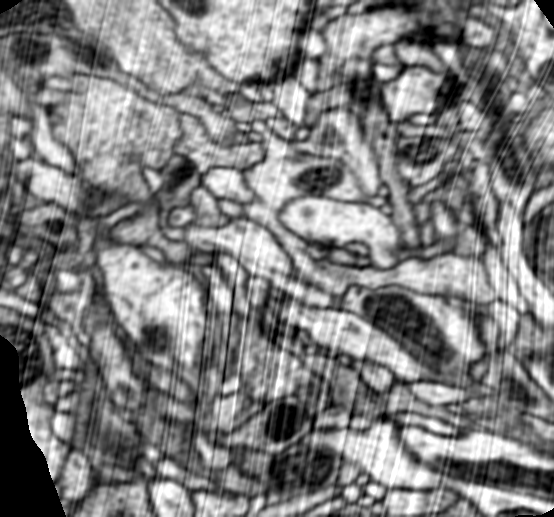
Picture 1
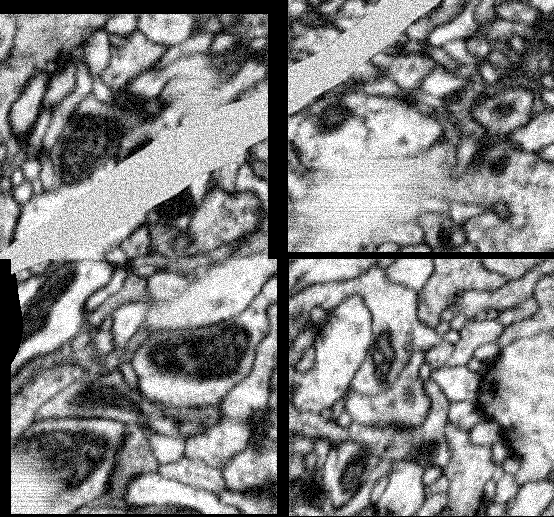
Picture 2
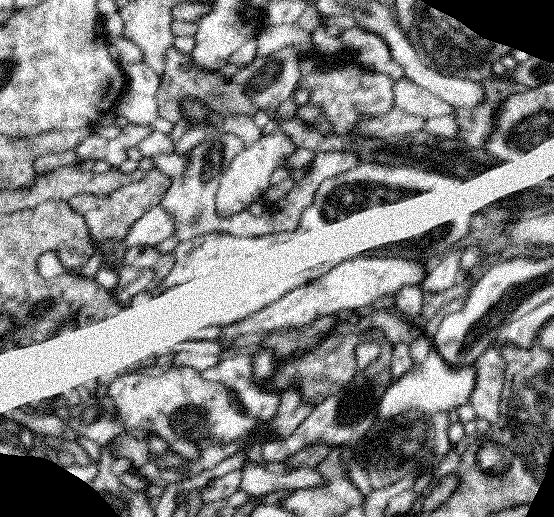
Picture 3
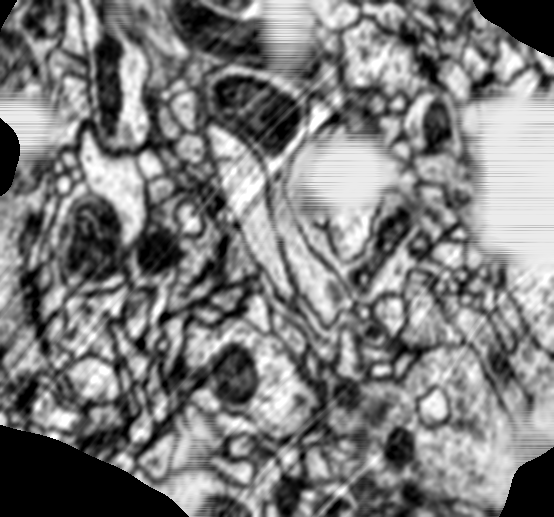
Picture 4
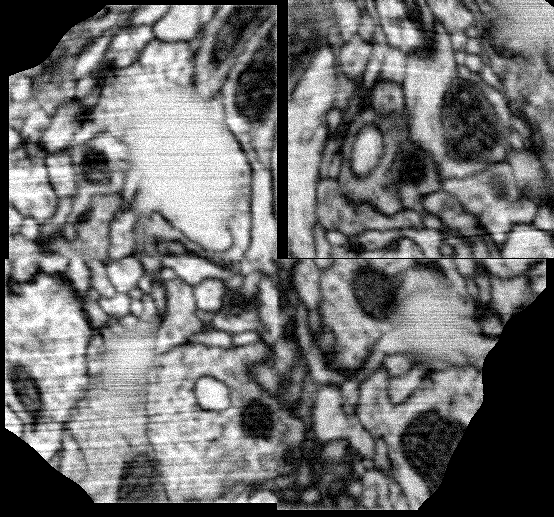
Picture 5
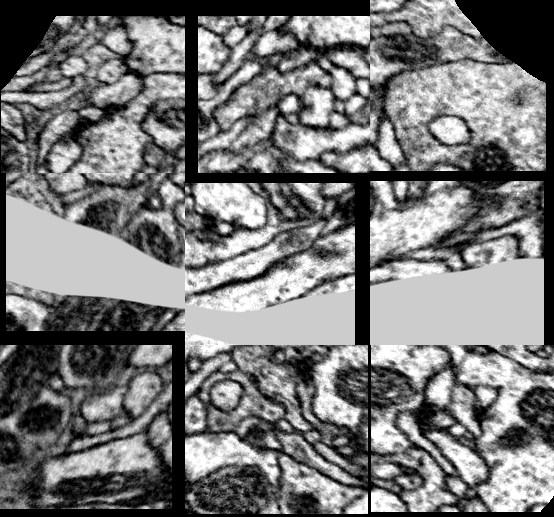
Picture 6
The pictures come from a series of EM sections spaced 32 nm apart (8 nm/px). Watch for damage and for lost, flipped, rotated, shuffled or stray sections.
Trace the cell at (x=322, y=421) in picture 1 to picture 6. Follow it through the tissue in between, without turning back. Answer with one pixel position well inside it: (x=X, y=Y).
(x=193, y=415)

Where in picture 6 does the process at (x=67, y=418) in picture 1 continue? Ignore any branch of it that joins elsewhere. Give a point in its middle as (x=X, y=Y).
(x=472, y=468)

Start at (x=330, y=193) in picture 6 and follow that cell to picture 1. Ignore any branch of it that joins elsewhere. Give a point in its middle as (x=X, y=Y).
(x=222, y=181)

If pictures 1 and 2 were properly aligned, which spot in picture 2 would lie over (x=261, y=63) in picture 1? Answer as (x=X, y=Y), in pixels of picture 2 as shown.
(x=509, y=378)

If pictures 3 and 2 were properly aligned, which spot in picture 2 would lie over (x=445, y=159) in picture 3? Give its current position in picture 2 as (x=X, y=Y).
(x=160, y=413)

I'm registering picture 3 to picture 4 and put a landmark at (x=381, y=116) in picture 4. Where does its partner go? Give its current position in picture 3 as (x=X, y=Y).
(x=297, y=117)

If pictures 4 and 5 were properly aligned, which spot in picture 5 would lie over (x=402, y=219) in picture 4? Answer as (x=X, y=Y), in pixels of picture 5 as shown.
(x=153, y=240)

